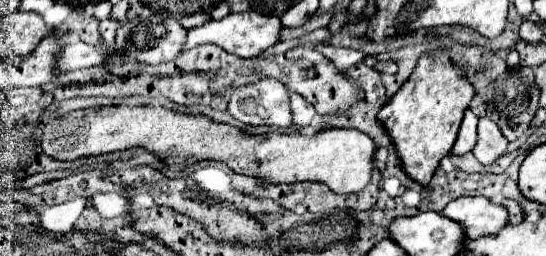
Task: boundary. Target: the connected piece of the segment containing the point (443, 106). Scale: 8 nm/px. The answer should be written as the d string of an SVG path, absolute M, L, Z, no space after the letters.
M429 50L419 56L417 66L409 80L391 96L389 104L379 110L379 120L393 138L405 172L427 186L445 154L451 152L463 112L475 98L475 88L465 76L465 70L457 66L447 50Z

